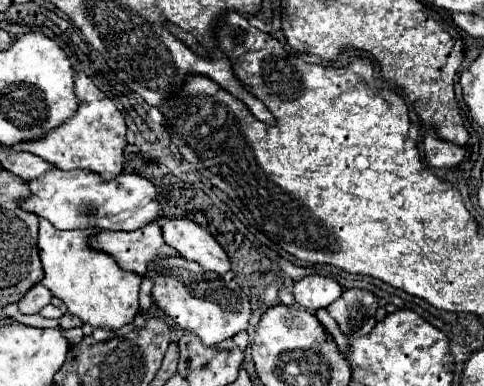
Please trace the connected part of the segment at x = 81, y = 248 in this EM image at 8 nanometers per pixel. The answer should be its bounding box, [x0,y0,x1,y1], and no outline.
[38,220,140,330]

